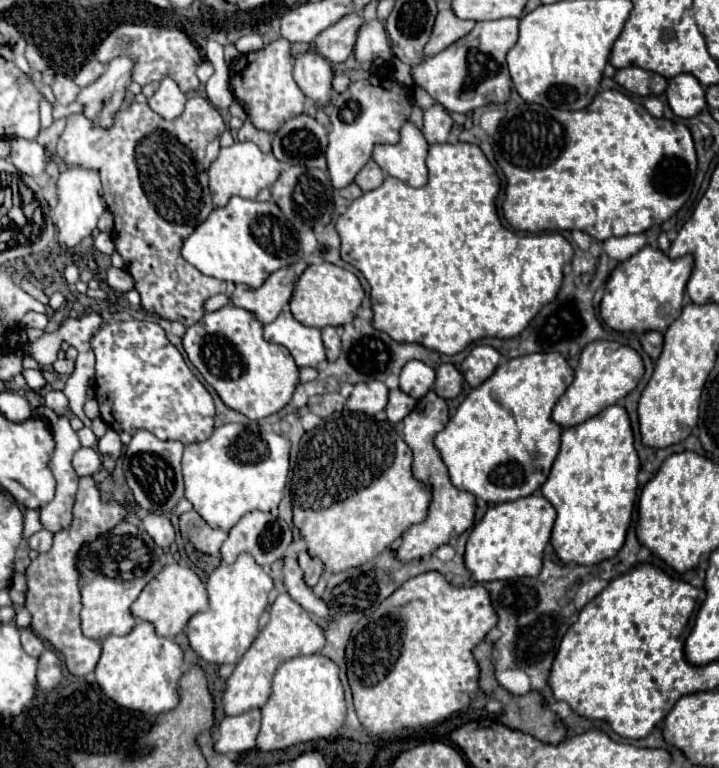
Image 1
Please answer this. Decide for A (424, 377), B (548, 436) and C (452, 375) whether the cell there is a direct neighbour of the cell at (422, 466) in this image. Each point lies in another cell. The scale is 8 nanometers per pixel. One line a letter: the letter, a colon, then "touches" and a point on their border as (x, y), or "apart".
A: touches (425, 394)
B: touches (446, 465)
C: touches (440, 396)

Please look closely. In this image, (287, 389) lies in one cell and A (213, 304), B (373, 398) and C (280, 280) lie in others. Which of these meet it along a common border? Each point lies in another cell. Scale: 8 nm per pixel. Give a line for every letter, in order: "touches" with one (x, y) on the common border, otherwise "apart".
A: touches (219, 308)
B: apart
C: touches (248, 312)

